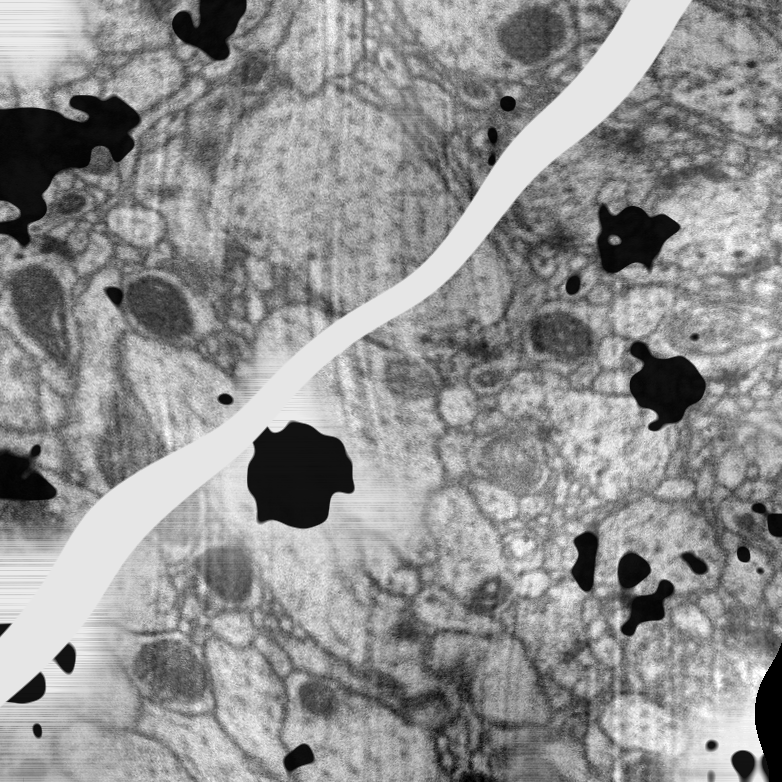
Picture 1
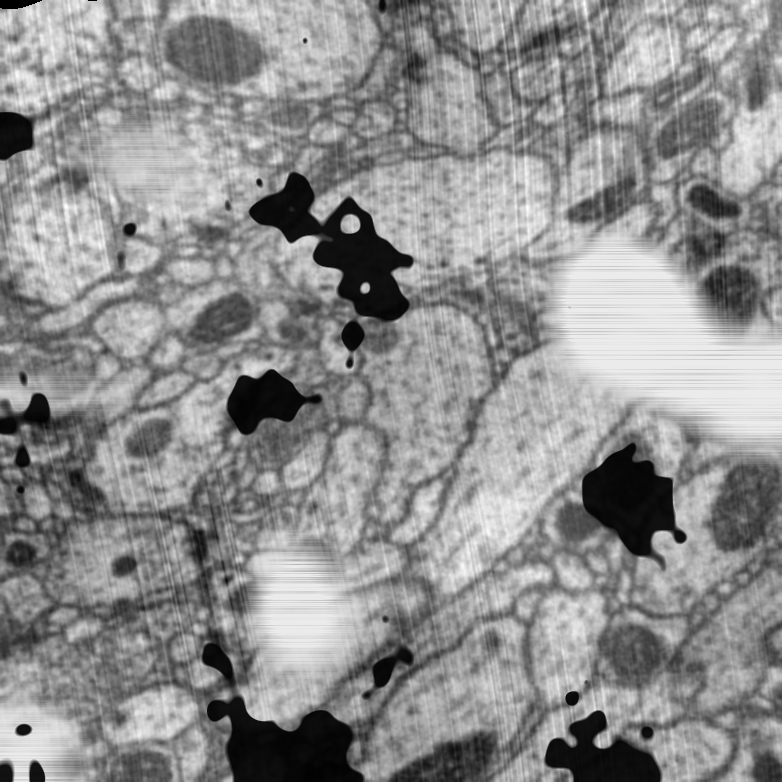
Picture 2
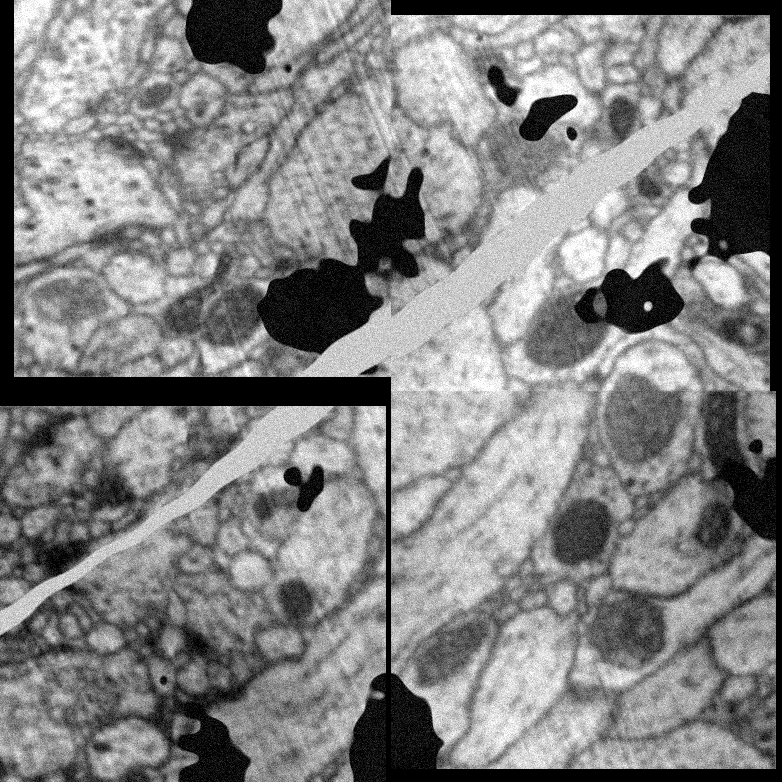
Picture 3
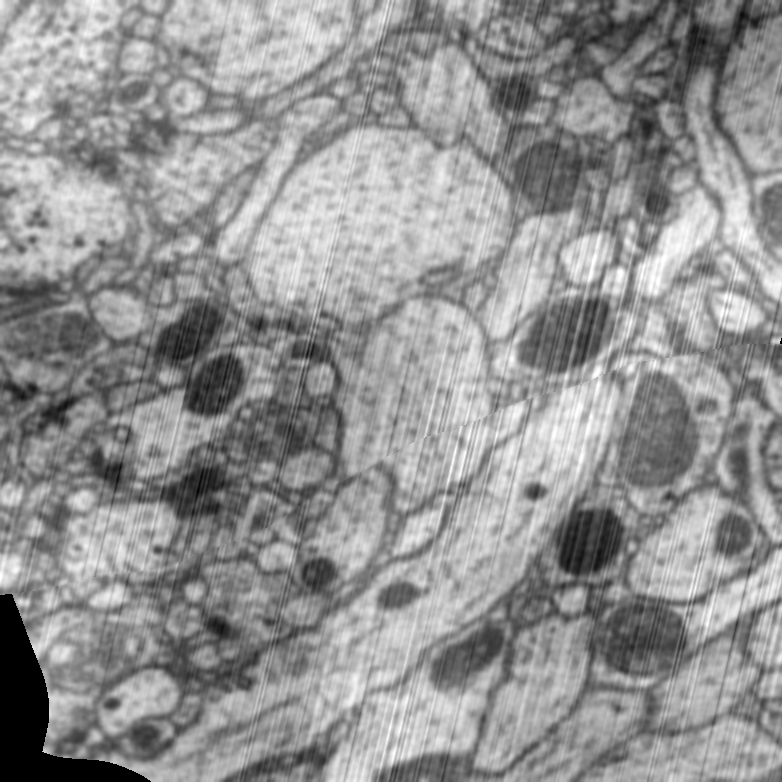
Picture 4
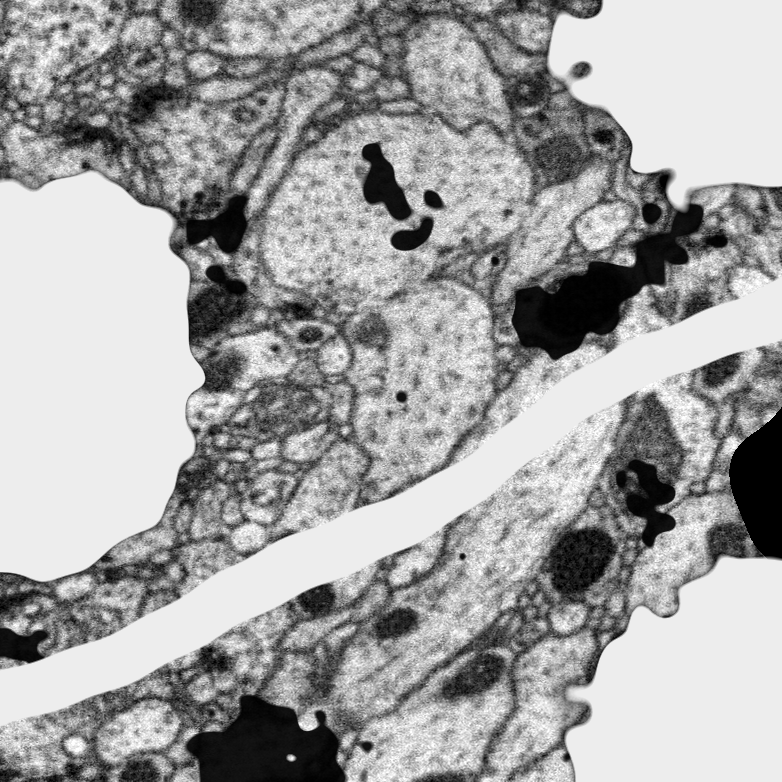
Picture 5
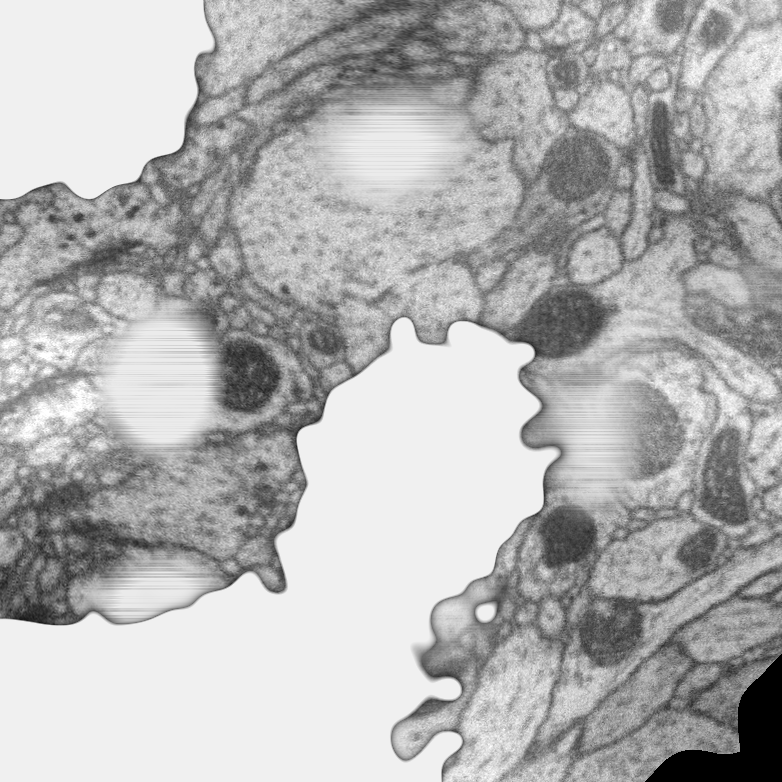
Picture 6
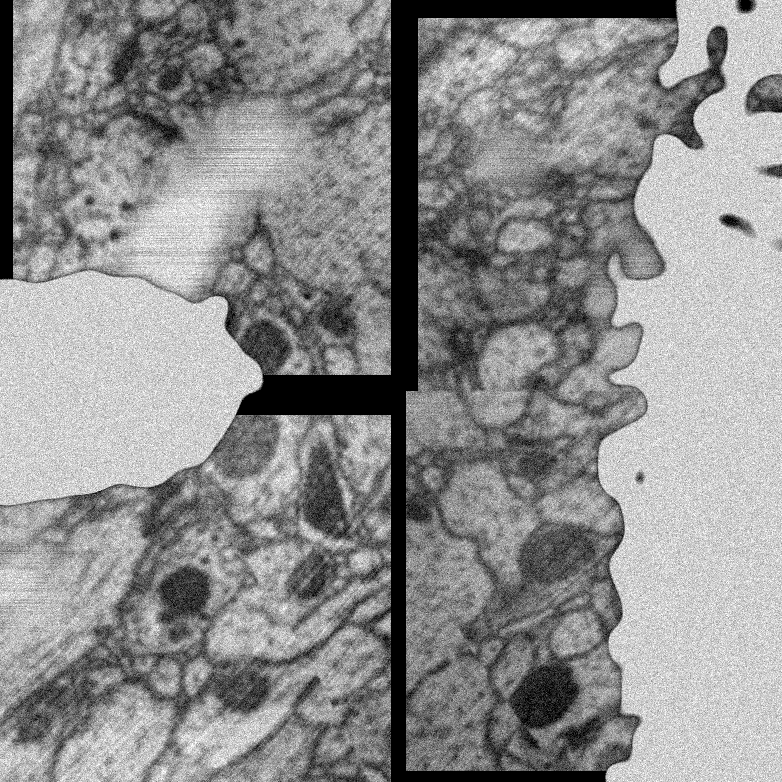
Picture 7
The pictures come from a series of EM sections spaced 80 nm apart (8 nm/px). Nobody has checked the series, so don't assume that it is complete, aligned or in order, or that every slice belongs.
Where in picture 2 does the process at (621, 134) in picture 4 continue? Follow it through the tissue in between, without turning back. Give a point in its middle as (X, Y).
(646, 56)

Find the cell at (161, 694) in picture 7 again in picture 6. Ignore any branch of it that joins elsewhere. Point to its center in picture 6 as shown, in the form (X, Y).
(551, 618)

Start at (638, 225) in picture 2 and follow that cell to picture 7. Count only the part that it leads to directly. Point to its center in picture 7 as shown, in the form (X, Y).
(579, 632)

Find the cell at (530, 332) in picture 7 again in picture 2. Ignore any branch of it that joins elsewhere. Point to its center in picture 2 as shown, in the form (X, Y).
(165, 711)

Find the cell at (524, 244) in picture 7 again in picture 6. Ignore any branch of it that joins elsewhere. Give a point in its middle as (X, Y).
(87, 596)

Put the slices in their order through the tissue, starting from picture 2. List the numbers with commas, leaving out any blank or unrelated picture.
2, 1, 5, 4, 3, 6, 7

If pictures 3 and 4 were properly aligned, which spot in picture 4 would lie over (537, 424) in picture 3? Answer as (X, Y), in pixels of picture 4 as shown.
(545, 439)

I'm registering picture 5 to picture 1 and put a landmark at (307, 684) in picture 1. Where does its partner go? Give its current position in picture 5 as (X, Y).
(497, 658)

